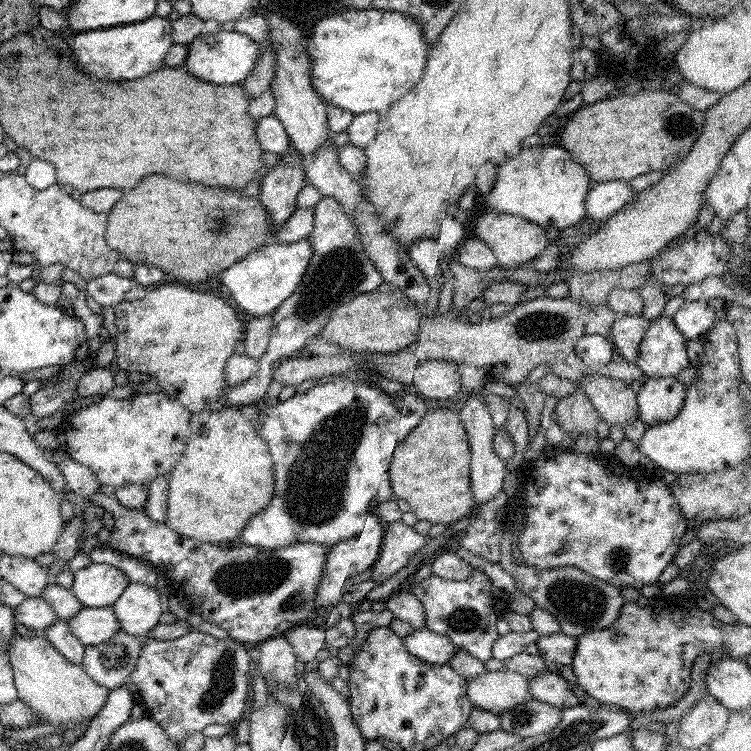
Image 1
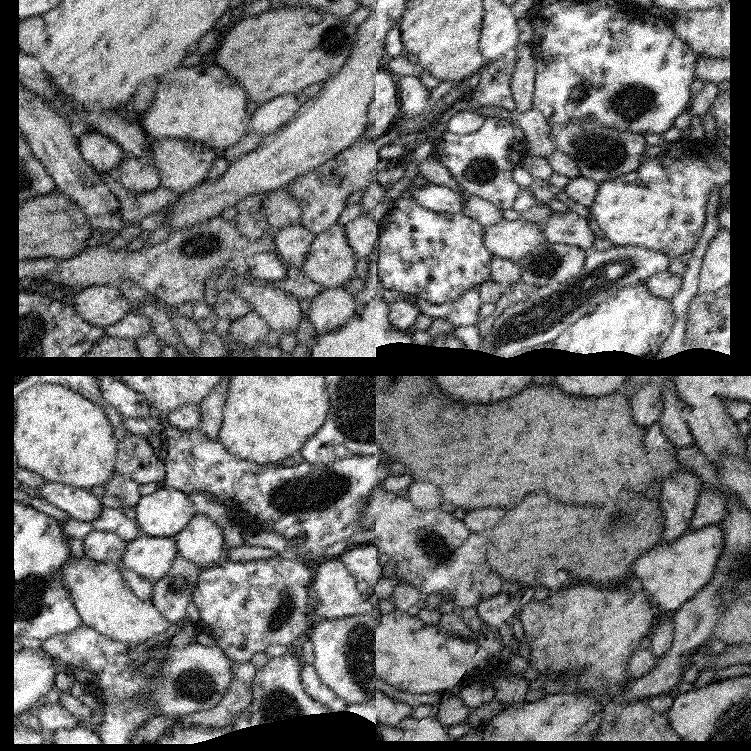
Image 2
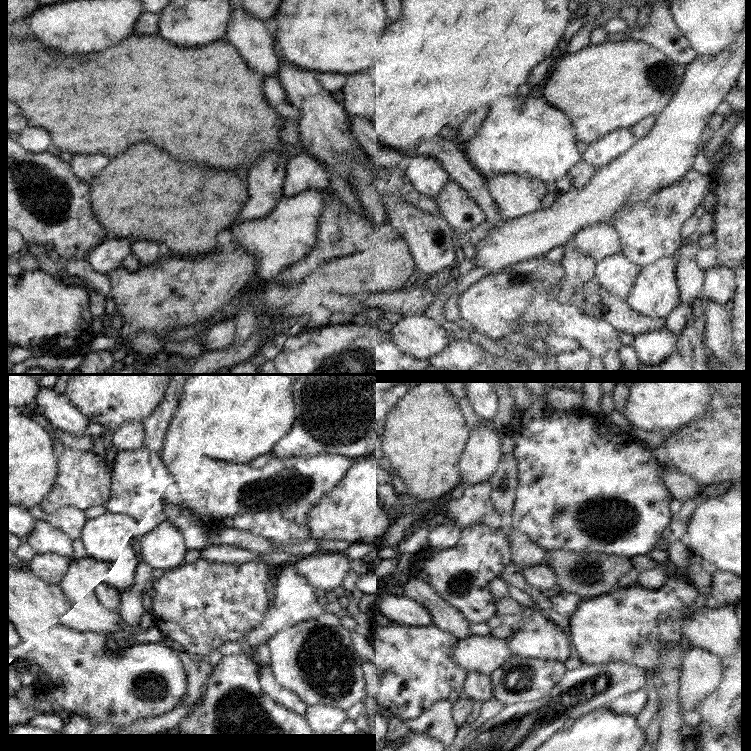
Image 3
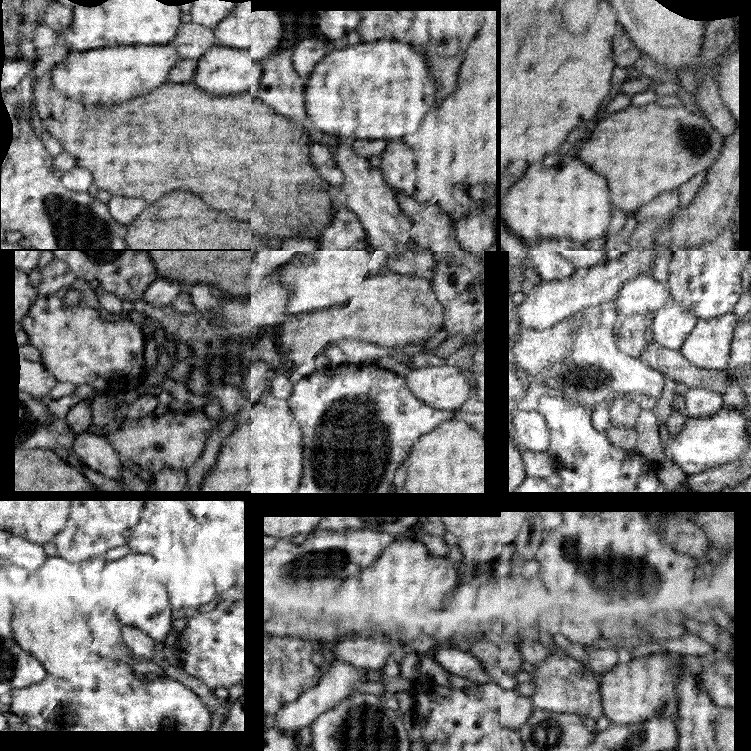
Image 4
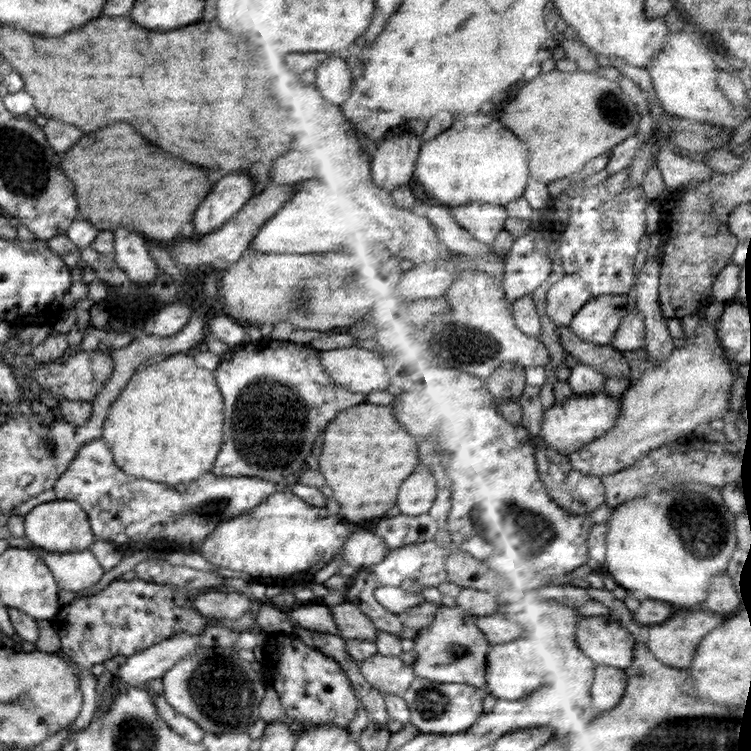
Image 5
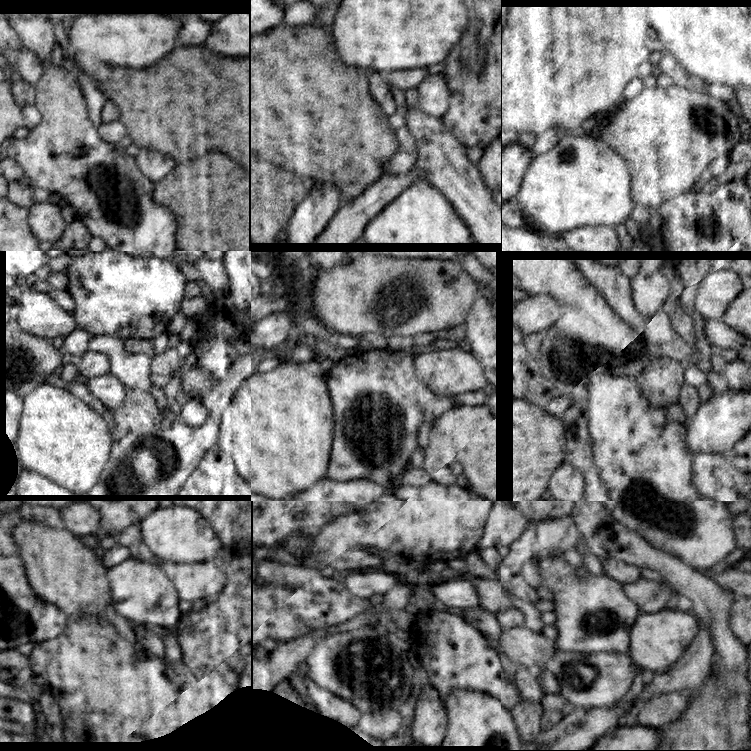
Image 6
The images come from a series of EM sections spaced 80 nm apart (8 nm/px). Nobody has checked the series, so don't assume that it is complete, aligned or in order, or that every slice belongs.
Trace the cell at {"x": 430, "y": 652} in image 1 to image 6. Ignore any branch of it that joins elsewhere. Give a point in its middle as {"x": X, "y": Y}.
{"x": 453, "y": 593}

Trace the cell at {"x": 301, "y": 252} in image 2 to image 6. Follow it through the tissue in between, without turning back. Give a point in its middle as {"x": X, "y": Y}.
{"x": 717, "y": 293}

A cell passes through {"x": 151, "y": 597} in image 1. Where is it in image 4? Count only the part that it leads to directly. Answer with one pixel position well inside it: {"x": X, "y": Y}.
{"x": 192, "y": 585}

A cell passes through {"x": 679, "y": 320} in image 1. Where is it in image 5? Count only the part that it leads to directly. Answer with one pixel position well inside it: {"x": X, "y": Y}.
{"x": 630, "y": 336}

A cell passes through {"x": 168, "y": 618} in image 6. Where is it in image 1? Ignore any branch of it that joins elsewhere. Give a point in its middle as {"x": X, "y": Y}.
{"x": 94, "y": 626}

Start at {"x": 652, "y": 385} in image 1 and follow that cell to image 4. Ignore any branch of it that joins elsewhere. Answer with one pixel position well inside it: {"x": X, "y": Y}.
{"x": 700, "y": 404}

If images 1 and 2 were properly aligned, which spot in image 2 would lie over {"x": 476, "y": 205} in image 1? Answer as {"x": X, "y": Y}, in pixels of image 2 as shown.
{"x": 139, "y": 127}

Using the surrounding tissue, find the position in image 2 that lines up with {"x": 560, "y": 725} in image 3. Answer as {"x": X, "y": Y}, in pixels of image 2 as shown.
{"x": 583, "y": 308}

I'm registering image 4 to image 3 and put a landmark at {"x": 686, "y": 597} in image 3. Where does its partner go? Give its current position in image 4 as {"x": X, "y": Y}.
{"x": 722, "y": 659}

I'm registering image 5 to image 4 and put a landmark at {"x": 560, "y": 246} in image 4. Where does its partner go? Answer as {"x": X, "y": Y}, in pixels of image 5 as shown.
{"x": 479, "y": 207}

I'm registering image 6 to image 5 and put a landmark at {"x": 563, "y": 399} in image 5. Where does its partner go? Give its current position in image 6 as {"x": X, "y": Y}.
{"x": 720, "y": 395}

